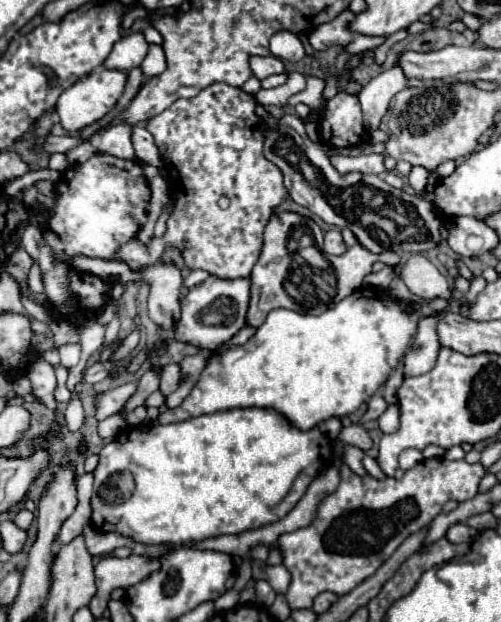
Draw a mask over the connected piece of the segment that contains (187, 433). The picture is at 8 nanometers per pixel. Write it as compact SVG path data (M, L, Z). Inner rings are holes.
M252 407L218 411L170 425L152 421L126 427L102 447L98 457L102 461L94 469L94 491L90 499L92 527L96 531L114 531L144 545L184 545L220 535L236 535L280 521L304 495L306 487L294 485L296 477L318 459L328 463L332 445L318 427L302 433L274 409ZM124 473L132 477L132 489L126 489L126 483L120 479Z

